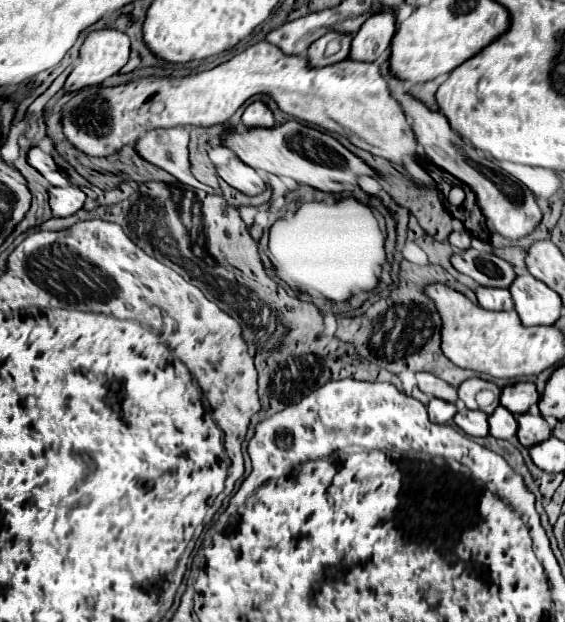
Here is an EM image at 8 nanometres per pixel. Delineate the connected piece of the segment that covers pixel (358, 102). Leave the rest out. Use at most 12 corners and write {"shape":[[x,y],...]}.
{"shape":[[259,41],[197,75],[85,87],[73,147],[107,157],[157,127],[287,115],[427,181],[377,61],[309,69]]}

